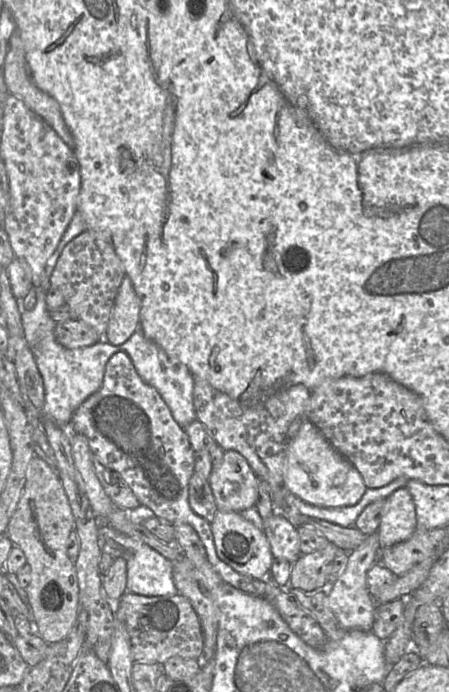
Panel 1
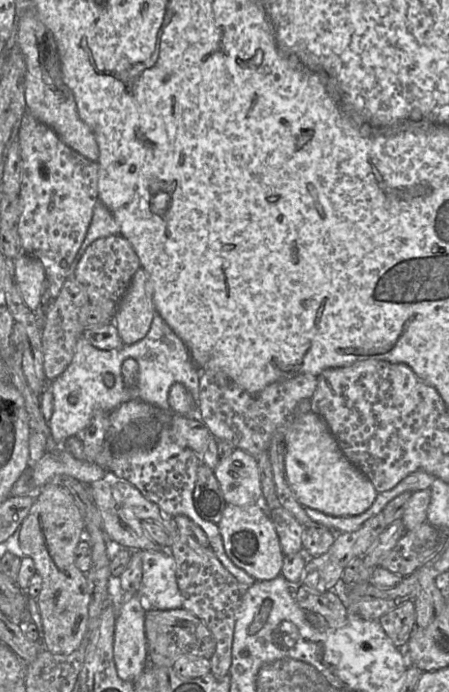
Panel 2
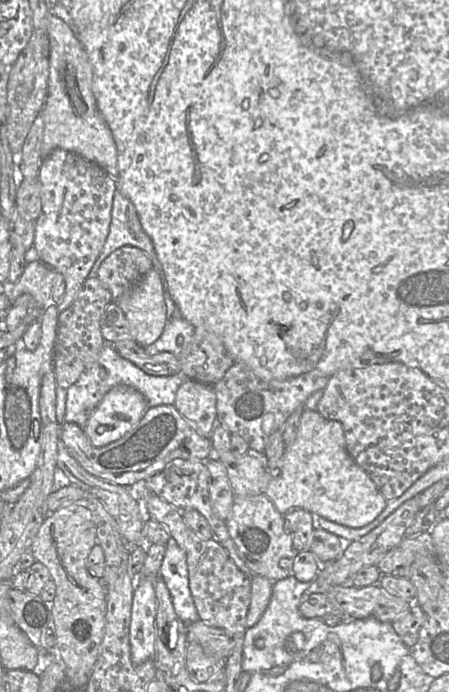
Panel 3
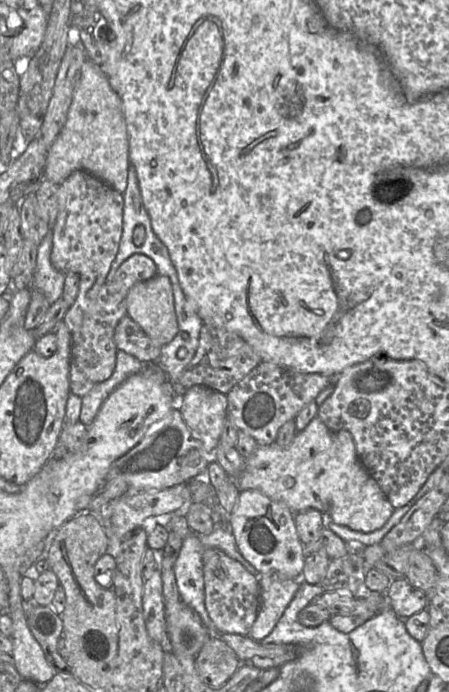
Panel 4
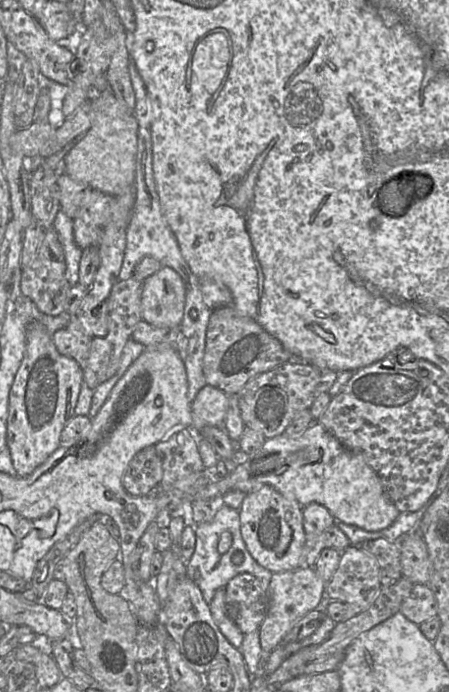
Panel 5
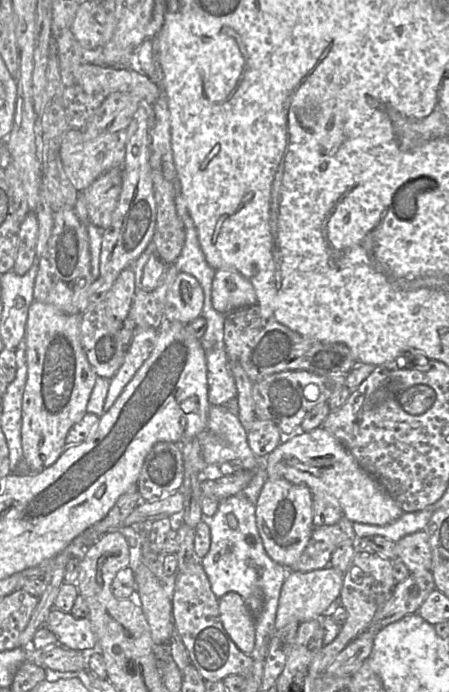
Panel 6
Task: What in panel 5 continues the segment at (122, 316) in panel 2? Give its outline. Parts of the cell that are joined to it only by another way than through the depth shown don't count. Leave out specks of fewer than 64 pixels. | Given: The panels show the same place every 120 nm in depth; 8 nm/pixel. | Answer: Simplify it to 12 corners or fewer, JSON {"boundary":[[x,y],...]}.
{"boundary":[[162,267],[143,281],[142,321],[178,327],[186,288]]}

